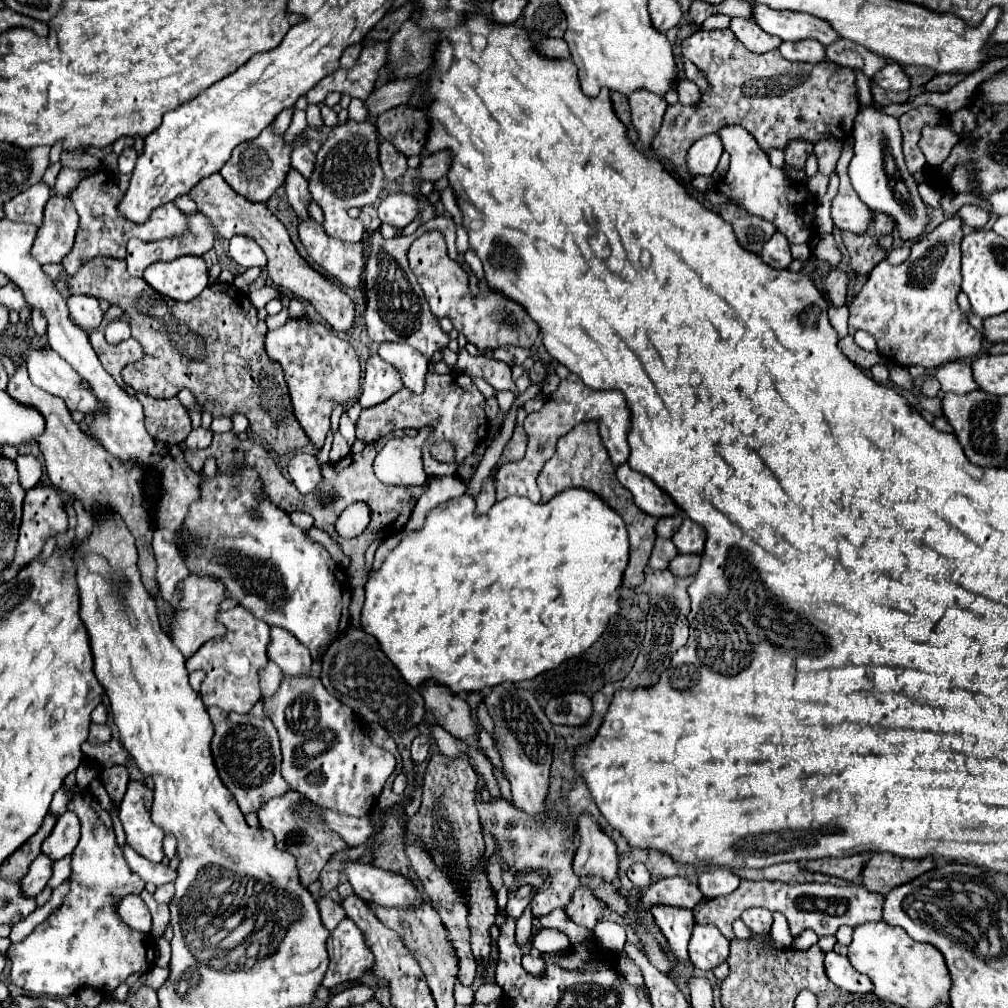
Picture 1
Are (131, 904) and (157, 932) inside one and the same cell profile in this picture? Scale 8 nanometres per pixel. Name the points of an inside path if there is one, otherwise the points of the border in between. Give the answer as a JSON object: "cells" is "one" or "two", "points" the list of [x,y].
{"cells":"two","points":[[139,895],[142,898],[142,901],[144,901],[144,903],[148,906],[148,909],[150,910],[152,916],[152,926],[149,934]]}

